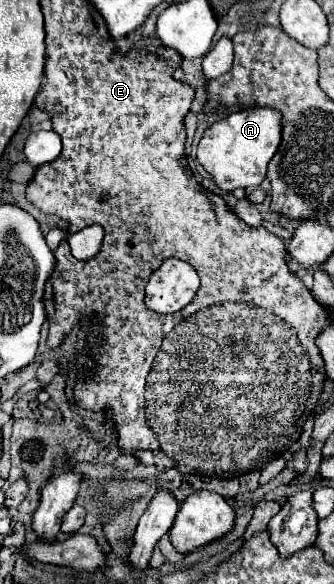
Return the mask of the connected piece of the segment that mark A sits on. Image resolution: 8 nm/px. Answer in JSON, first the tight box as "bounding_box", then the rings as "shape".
{"bounding_box":[197,108,281,192],"shape":[[[251,108],[229,114],[205,130],[197,146],[199,164],[213,176],[223,192],[235,188],[257,188],[265,180],[267,164],[281,140],[281,114],[271,108]]]}

